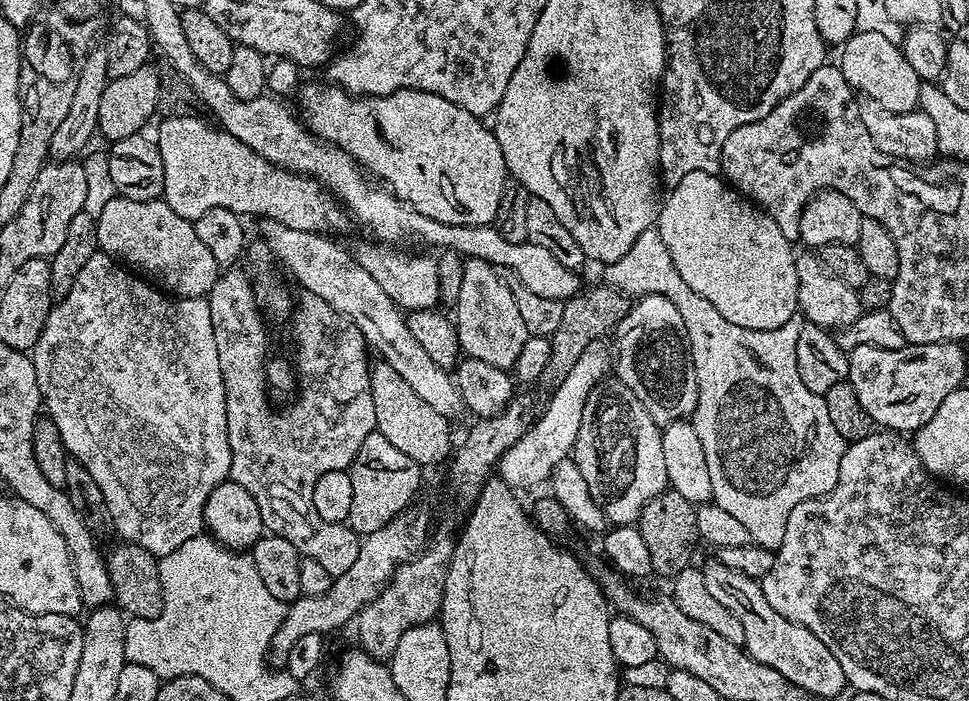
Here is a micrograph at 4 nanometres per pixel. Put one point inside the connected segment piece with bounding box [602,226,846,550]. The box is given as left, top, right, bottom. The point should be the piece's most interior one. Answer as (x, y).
(769, 443)

